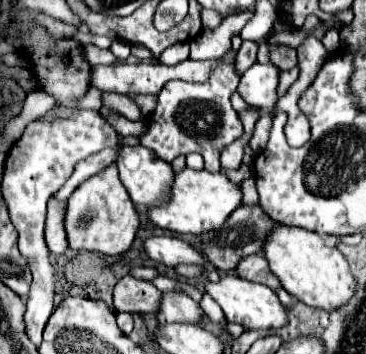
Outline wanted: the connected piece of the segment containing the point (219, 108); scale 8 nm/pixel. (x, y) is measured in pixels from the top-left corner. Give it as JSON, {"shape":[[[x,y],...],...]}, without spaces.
{"shape":[[[229,51],[221,65],[213,71],[207,83],[187,83],[187,81],[169,81],[159,91],[157,109],[149,115],[147,133],[141,139],[141,145],[153,149],[161,159],[173,161],[177,155],[199,153],[205,159],[205,169],[221,169],[219,153],[223,147],[233,143],[243,135],[243,125],[239,115],[231,107],[231,93],[239,85],[239,75],[233,67],[235,53]]]}

